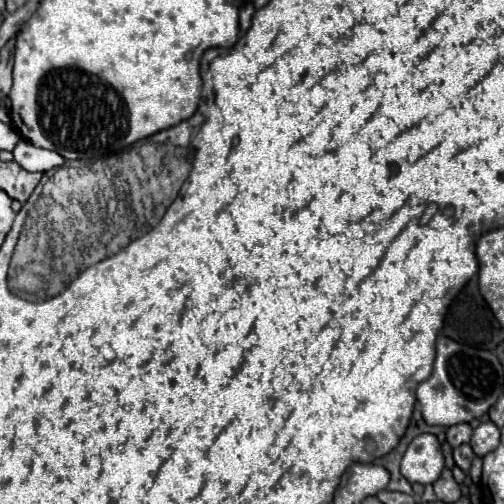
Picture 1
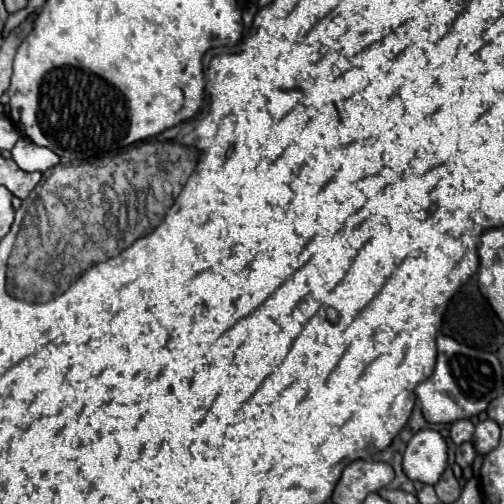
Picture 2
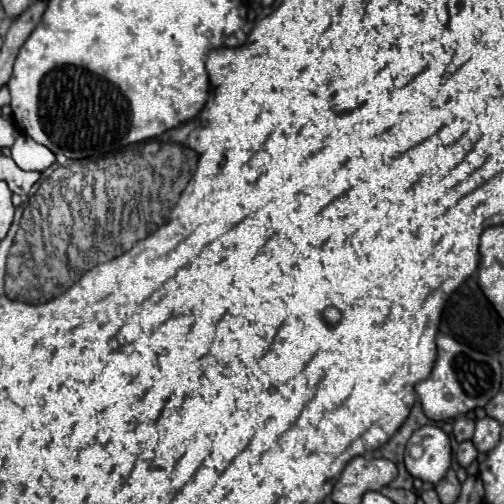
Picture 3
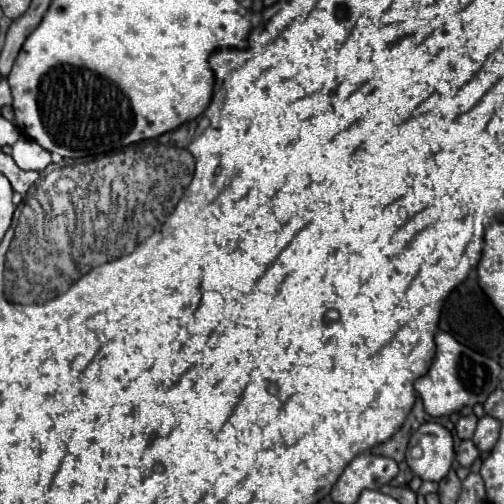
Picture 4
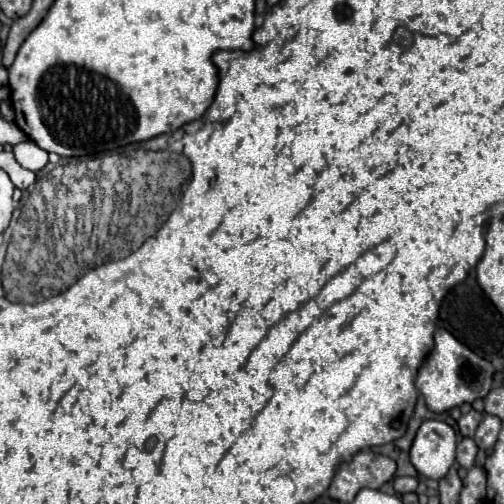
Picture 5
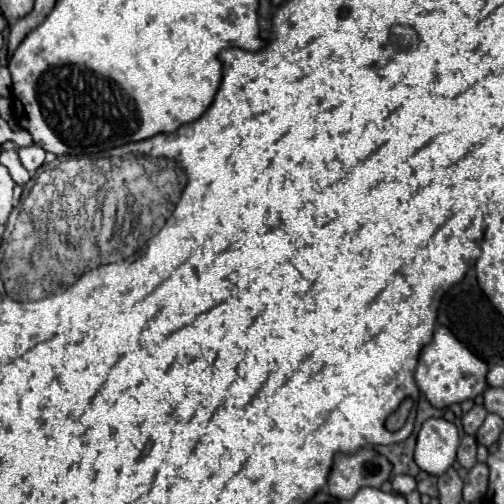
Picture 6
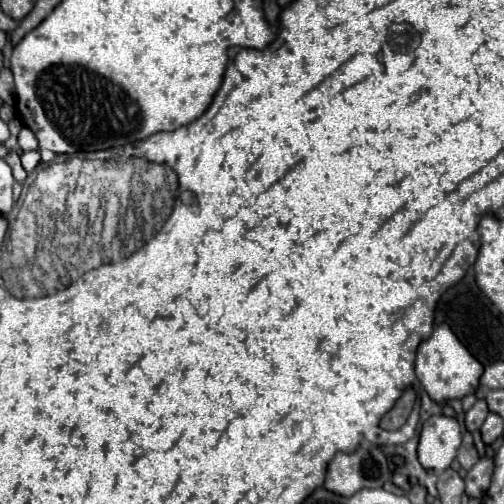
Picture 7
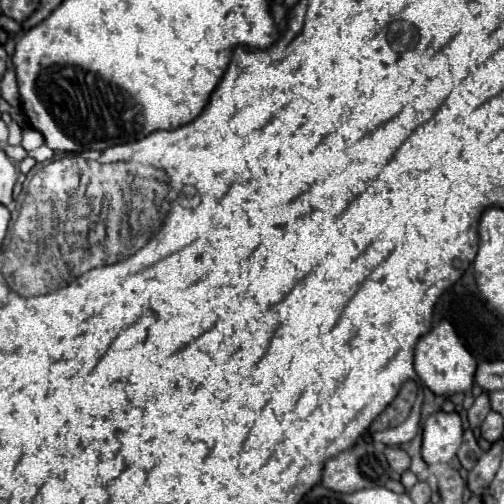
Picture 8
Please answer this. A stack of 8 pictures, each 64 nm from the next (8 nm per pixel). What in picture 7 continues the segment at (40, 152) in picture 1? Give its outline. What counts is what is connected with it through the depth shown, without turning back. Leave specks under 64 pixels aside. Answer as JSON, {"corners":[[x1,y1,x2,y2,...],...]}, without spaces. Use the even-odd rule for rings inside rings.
{"corners":[[38,150,24,152,24,154,22,154,22,168,24,168,26,172,32,172,38,164,40,164,40,154,38,154]]}

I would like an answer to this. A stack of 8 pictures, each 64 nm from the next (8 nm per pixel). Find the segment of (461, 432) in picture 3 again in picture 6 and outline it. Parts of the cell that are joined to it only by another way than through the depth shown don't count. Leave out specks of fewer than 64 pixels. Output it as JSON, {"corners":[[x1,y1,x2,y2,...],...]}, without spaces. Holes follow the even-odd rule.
{"corners":[[474,404,474,408,462,416,462,428,464,428,464,432,466,432,466,434,470,434,470,436,474,436,474,434,476,434,476,430,480,428,480,424,484,422,486,414,488,414,488,412,486,412,486,408,484,408,484,406]]}

